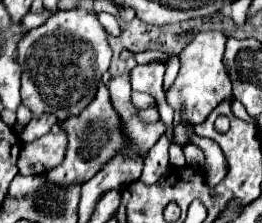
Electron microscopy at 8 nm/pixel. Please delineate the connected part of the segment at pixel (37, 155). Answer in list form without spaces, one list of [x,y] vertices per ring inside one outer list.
[[[64,133],[42,135],[22,145],[17,161],[19,173],[24,176],[39,175],[44,173],[44,170],[47,173],[60,163],[60,157],[64,157],[64,153],[66,153]]]

